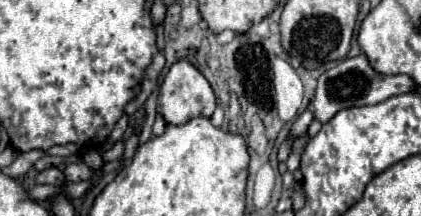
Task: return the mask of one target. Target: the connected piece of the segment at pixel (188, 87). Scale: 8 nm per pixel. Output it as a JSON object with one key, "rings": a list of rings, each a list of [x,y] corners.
{"rings":[[[179,60],[171,66],[171,70],[167,72],[163,84],[161,84],[161,92],[159,92],[159,104],[157,104],[157,112],[161,114],[161,118],[167,124],[185,124],[187,120],[195,118],[195,116],[211,116],[213,110],[217,106],[217,98],[209,86],[209,82],[205,80],[205,76],[187,60]]]}

